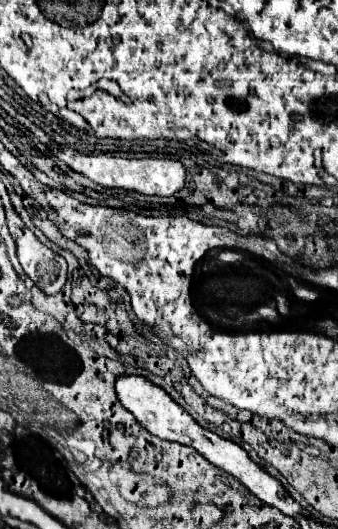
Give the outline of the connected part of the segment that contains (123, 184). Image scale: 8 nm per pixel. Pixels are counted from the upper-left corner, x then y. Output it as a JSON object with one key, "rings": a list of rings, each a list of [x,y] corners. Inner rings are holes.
{"rings":[[[66,148],[56,150],[56,154],[68,156],[66,164],[74,172],[88,176],[90,180],[94,180],[104,188],[124,188],[124,190],[134,190],[148,196],[172,196],[184,186],[184,178],[186,178],[186,170],[178,160],[160,160],[160,158],[132,160],[108,154],[84,156],[76,150],[66,150]]]}

